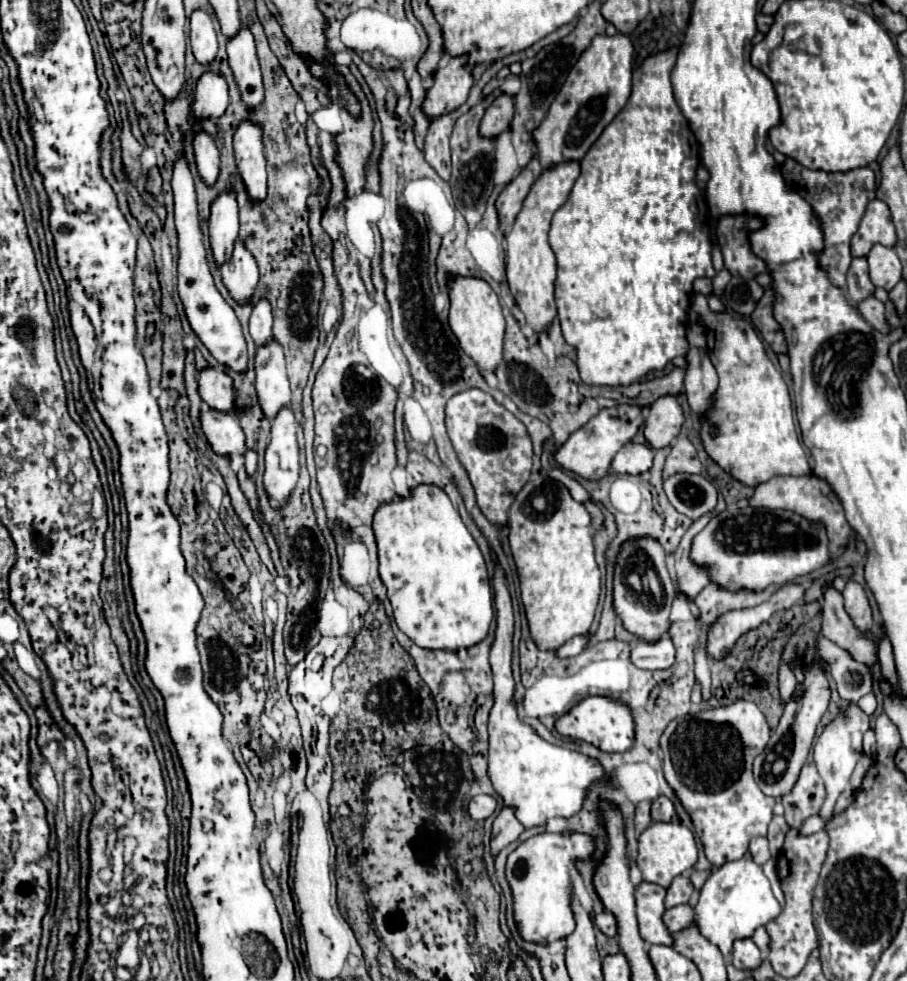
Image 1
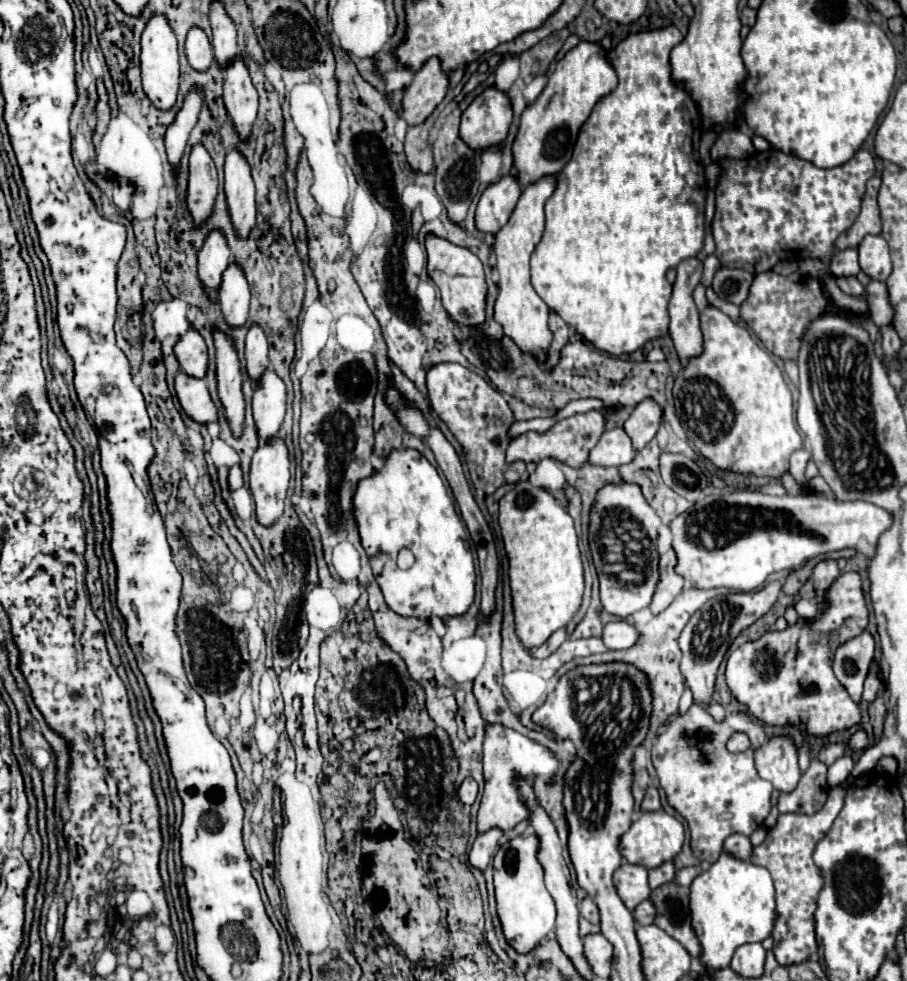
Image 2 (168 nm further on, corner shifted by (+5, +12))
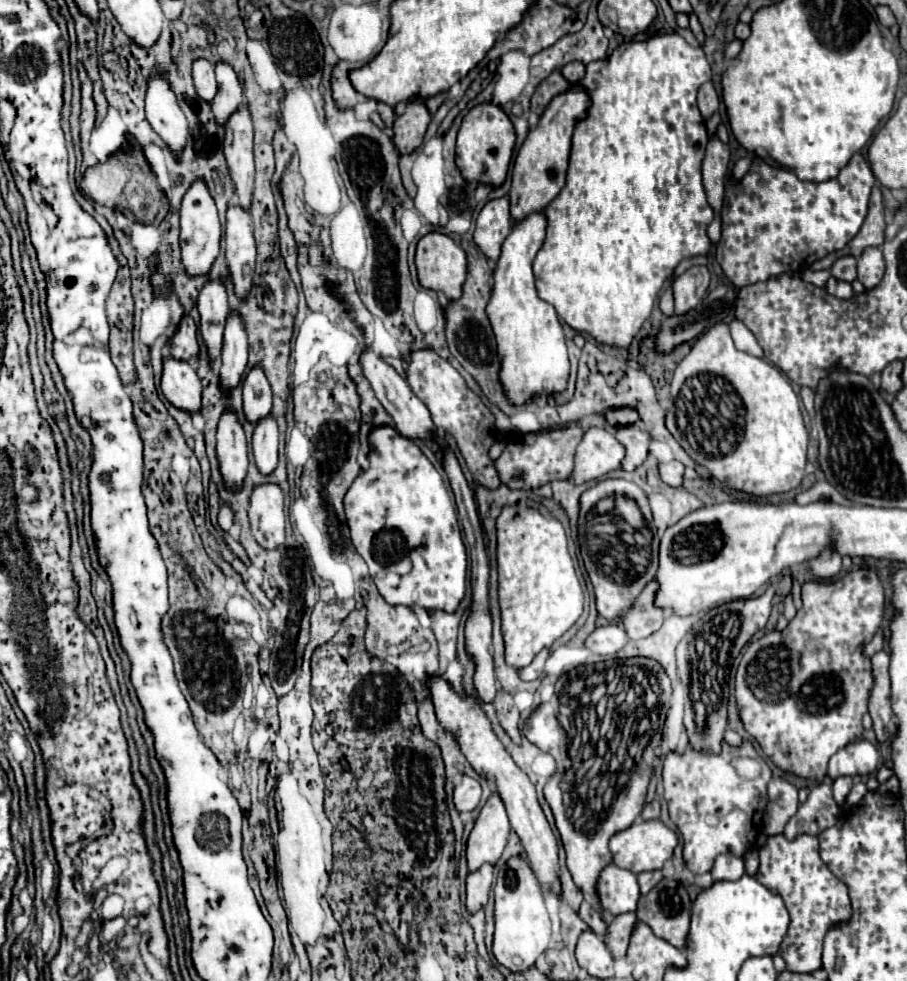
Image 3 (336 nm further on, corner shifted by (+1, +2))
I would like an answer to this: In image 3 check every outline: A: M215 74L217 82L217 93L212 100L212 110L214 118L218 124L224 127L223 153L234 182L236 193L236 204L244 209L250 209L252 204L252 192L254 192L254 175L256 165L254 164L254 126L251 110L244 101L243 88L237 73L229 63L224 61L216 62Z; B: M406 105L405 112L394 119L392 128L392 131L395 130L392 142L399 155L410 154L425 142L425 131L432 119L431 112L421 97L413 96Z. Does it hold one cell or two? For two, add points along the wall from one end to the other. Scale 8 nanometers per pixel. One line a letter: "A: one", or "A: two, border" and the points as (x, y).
A: two, border (244, 101), (225, 120), (223, 125)
B: one

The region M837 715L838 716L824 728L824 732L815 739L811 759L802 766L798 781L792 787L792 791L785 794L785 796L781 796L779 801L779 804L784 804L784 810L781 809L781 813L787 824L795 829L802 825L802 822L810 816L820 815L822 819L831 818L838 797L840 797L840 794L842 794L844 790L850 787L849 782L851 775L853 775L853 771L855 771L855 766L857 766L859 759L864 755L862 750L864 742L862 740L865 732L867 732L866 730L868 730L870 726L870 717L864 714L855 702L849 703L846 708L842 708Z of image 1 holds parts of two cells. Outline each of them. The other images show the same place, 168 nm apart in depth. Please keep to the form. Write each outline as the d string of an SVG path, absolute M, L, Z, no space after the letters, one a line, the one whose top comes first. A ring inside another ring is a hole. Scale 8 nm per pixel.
M855 702L849 703L846 708L838 712L836 718L824 728L824 732L815 739L812 747L811 759L816 765L817 771L827 788L825 802L820 809L819 815L822 819L829 819L834 813L836 801L840 794L850 787L849 782L855 766L863 757L863 737L870 726L870 717L864 714Z
M810 759L802 766L792 791L781 796L779 804L784 804L781 813L787 824L797 829L808 817L819 815L826 796L827 788L824 781L821 780L816 765Z

